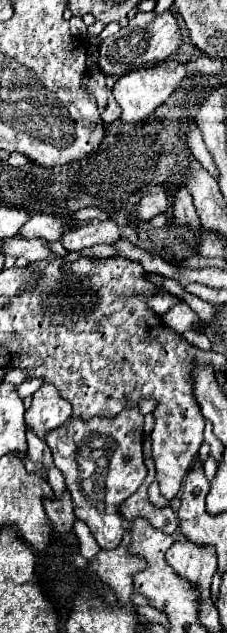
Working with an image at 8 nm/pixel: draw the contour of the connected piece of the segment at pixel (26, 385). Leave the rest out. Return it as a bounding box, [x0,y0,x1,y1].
[17,379,43,399]

